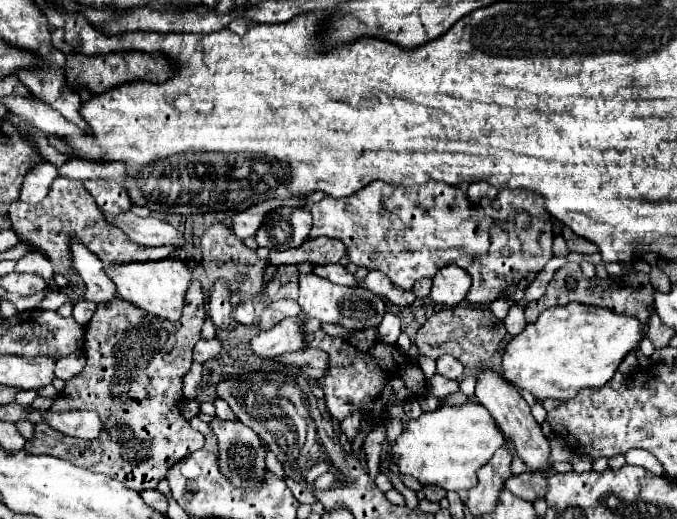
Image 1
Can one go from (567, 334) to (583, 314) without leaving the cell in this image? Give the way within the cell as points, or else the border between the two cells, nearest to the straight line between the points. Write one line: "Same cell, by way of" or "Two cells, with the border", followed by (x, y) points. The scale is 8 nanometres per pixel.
Same cell, by way of (573, 323)

